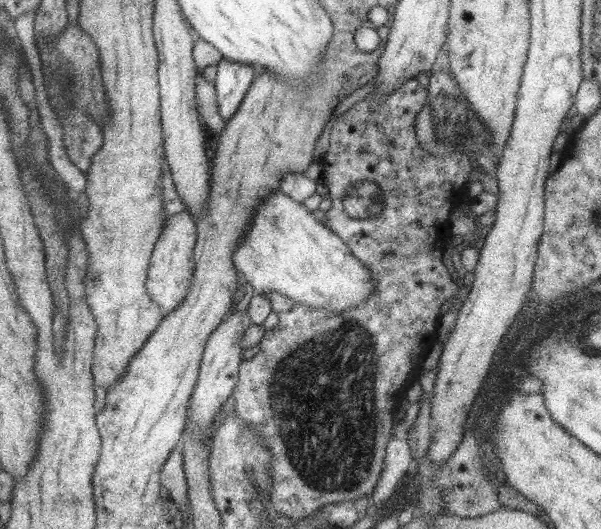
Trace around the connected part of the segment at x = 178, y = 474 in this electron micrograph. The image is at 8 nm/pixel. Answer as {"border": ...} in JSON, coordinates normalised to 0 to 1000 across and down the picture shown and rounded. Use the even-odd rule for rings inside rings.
{"border":[[[293,843],[283,854],[276,875],[270,883],[266,907],[271,922],[283,932],[283,949],[293,951],[300,966],[313,968],[314,941],[311,934],[311,907],[306,890],[306,862],[301,843]]]}

